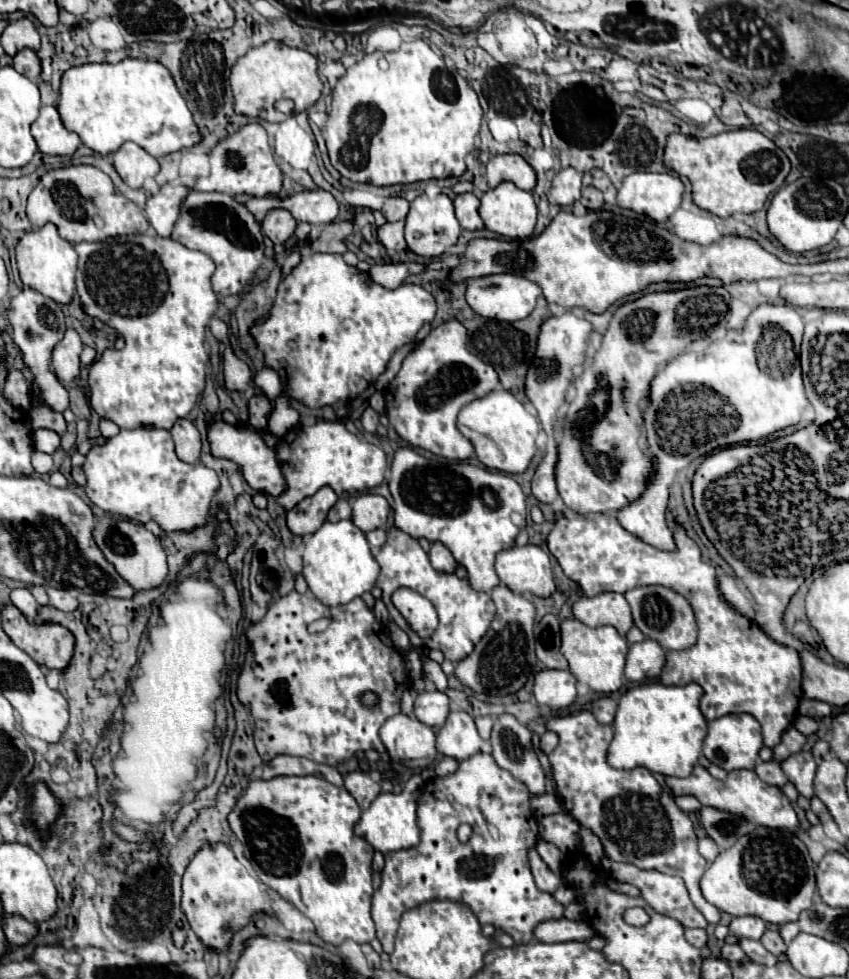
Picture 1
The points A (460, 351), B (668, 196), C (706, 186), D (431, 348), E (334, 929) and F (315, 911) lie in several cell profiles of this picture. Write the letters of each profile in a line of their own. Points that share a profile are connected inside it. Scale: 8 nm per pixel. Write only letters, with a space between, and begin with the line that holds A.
A D
B
C
E F

